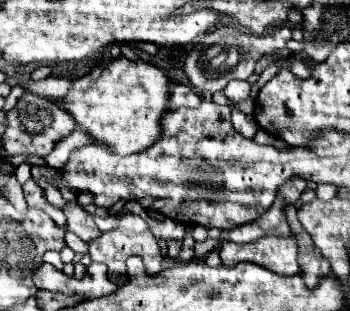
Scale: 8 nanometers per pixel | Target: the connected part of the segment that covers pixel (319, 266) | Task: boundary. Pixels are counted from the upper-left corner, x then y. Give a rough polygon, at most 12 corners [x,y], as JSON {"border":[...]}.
{"border":[[321,251],[301,253],[303,279],[307,287],[317,287],[325,275],[331,273],[329,261]]}

